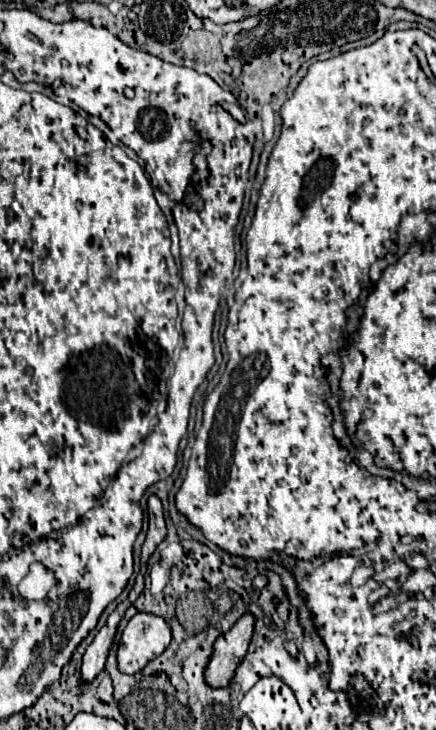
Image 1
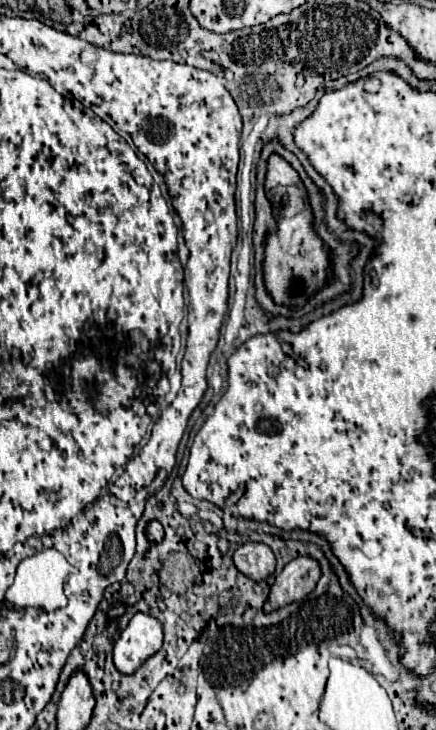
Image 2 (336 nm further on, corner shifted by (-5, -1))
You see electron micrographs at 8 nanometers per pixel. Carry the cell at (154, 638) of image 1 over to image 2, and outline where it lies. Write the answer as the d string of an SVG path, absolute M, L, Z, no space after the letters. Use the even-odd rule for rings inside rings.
M136 613L114 643L114 665L120 673L134 673L162 647L162 625L146 613Z

